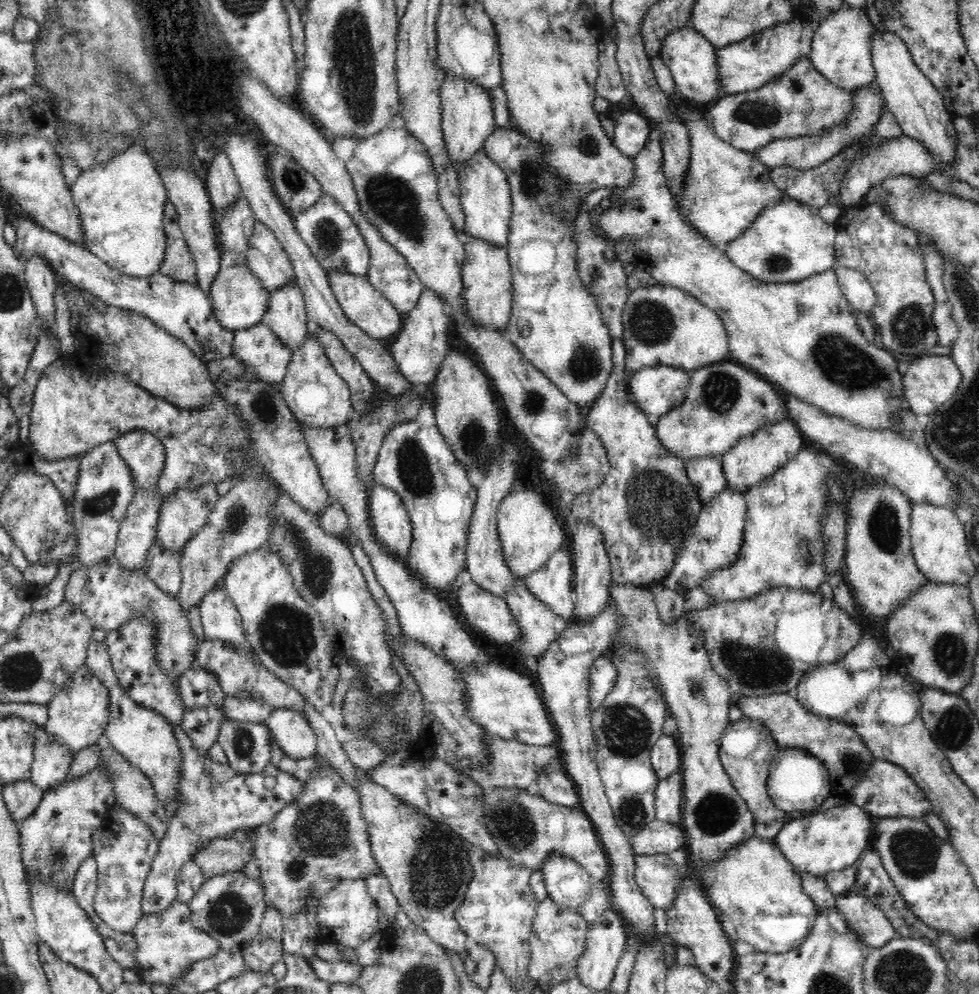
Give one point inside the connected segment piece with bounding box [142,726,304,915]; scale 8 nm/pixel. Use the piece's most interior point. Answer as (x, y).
(215, 801)

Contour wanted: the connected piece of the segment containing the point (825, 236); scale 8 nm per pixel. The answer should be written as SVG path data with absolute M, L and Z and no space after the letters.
M782 199L760 211L754 224L726 244L724 251L738 268L762 282L794 283L838 264L836 233L836 226L822 220L808 205Z

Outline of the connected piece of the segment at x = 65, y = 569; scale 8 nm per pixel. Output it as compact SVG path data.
M62 564L60 568L57 568L57 574L52 582L40 588L39 597L32 603L34 613L52 610L65 601L66 586L73 572L71 564Z

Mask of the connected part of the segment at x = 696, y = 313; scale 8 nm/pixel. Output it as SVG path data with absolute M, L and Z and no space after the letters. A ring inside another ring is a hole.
M651 284L634 289L622 311L625 370L630 374L644 367L672 366L694 371L729 359L729 336L722 319L693 295L674 286Z

